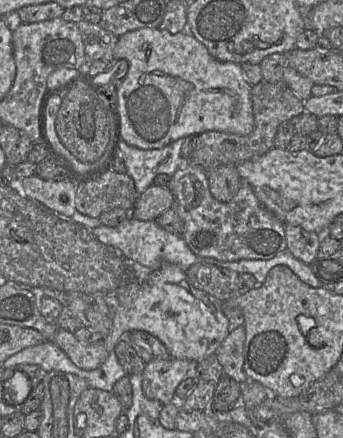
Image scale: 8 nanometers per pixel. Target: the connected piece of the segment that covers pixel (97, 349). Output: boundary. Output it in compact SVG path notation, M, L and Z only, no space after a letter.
M138 263L133 264L136 279L117 290L117 308L112 313L112 327L104 338L96 343L82 343L73 333L58 328L53 342L62 349L80 369L95 370L104 363L118 341L132 331L141 330L158 338L175 359L199 362L216 355L219 345L229 334L229 321L222 302L206 292L194 288L187 274L172 264L164 264L158 270L150 270Z

